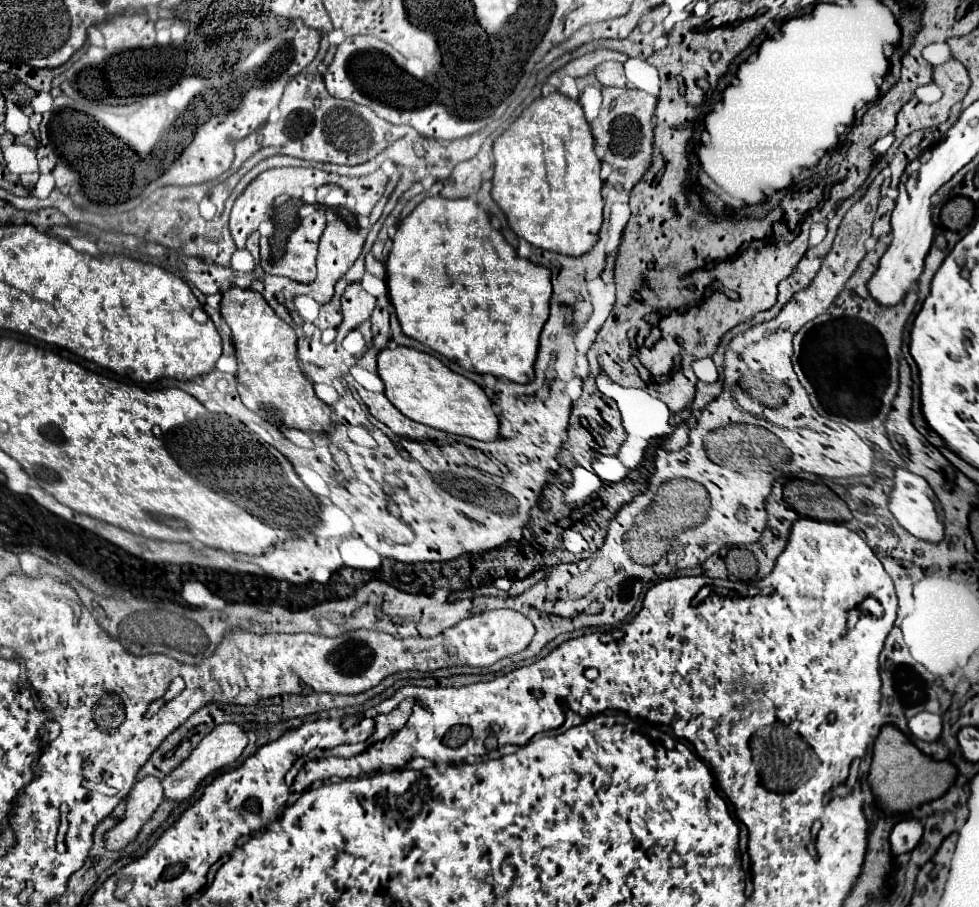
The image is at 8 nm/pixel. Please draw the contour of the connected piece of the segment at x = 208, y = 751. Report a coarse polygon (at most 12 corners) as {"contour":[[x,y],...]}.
{"contour":[[216,726],[162,780],[164,798],[186,802],[198,784],[238,760],[248,738]]}

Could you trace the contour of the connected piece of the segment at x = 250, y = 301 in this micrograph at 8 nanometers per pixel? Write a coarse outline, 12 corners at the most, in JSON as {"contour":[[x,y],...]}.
{"contour":[[232,286],[238,394],[270,422],[328,430],[296,334],[262,294]]}

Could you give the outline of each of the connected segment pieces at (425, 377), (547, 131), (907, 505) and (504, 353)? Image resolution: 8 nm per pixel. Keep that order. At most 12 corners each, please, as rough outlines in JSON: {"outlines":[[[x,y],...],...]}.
{"outlines":[[[406,346],[378,354],[410,420],[486,442],[500,422],[476,382]],[[534,100],[494,142],[492,198],[536,248],[602,226],[582,106]],[[894,470],[888,510],[912,536],[944,538],[924,478]],[[472,200],[398,224],[406,336],[464,370],[534,380],[550,270]]]}

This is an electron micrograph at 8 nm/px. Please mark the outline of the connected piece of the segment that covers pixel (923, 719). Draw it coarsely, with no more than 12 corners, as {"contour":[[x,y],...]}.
{"contour":[[920,712],[908,726],[914,738],[936,742],[942,734],[942,716]]}

